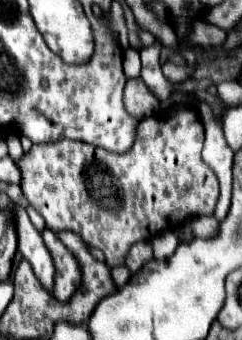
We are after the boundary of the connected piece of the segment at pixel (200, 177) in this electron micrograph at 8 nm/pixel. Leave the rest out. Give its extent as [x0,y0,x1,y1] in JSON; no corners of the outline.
[17,105,219,267]

